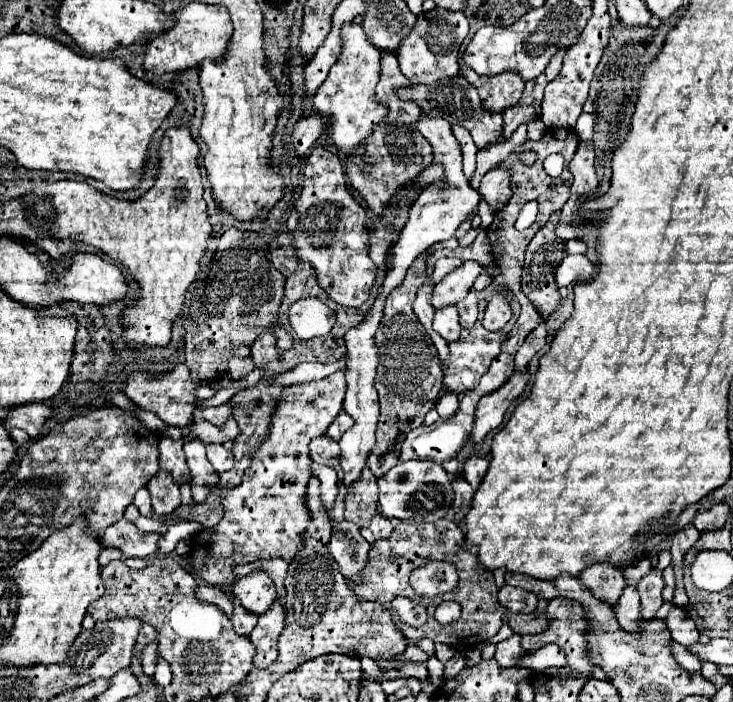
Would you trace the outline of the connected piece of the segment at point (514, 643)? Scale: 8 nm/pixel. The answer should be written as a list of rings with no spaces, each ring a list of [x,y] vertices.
[[[512,634],[510,638],[502,640],[496,644],[496,660],[500,666],[504,668],[512,668],[512,666],[518,666],[518,660],[524,656],[526,652],[522,650],[520,646],[520,636],[518,634]]]

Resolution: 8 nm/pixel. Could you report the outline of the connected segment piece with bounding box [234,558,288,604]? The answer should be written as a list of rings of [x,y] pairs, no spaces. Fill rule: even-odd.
[[[272,558],[272,560],[256,560],[256,562],[252,562],[252,564],[242,564],[240,570],[234,568],[234,574],[236,574],[238,578],[242,578],[242,576],[246,576],[248,572],[254,572],[254,570],[266,570],[266,574],[272,578],[272,582],[274,582],[274,586],[276,586],[280,604],[284,604],[284,602],[286,602],[286,600],[284,600],[284,598],[286,598],[286,592],[284,592],[286,568],[288,568],[286,560],[282,560],[282,558]]]

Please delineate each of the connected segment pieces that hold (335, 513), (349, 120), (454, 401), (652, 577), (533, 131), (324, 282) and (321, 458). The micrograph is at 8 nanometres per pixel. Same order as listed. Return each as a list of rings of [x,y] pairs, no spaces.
[[[344,483],[339,484],[338,489],[339,492],[335,501],[335,505],[333,507],[332,513],[330,513],[331,519],[338,520],[335,522],[341,522],[344,520],[344,509],[345,509],[344,499],[347,494],[347,489]]]
[[[358,24],[342,26],[342,36],[346,36],[346,40],[350,40],[352,44],[344,48],[342,42],[342,54],[338,62],[330,68],[328,78],[316,90],[316,96],[312,100],[316,112],[330,122],[328,134],[334,140],[334,144],[342,152],[352,154],[356,146],[370,136],[372,128],[386,118],[388,110],[376,102],[376,94],[374,94],[380,76],[380,52],[368,42],[362,26]]]
[[[444,394],[444,396],[436,402],[436,410],[438,410],[438,414],[440,414],[442,420],[452,418],[452,416],[456,414],[456,410],[458,410],[458,398],[456,398],[454,394]]]
[[[654,568],[650,574],[646,574],[640,584],[636,586],[638,594],[640,594],[640,612],[646,620],[652,620],[658,612],[658,608],[662,606],[662,588],[664,588],[664,578],[662,578],[662,570]]]
[[[532,120],[532,122],[526,122],[528,126],[528,140],[540,140],[542,134],[546,132],[546,126],[542,126],[542,120]]]
[[[314,148],[304,166],[304,188],[290,212],[286,228],[296,244],[296,258],[314,266],[318,284],[340,306],[362,306],[376,278],[376,264],[368,256],[370,234],[366,220],[366,210],[348,190],[338,156],[324,148]]]
[[[318,436],[310,442],[310,456],[318,464],[328,464],[330,460],[340,458],[338,442],[332,442],[328,436]]]

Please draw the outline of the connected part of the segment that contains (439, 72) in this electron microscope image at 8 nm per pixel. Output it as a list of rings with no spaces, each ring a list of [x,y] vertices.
[[[434,8],[432,12],[426,12],[418,16],[418,22],[414,24],[408,38],[400,44],[396,56],[400,62],[402,74],[412,84],[432,84],[436,80],[452,78],[458,74],[458,52],[468,36],[468,20],[462,12],[450,12],[442,8]]]

